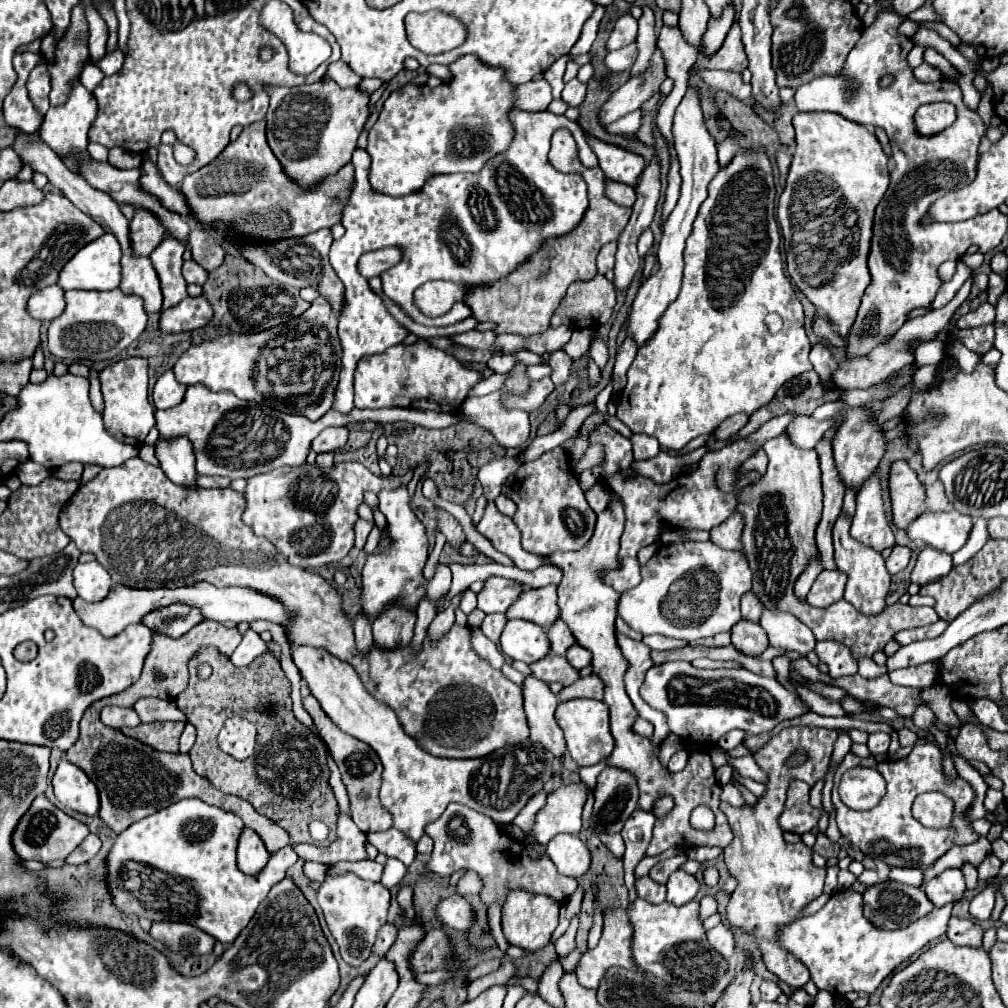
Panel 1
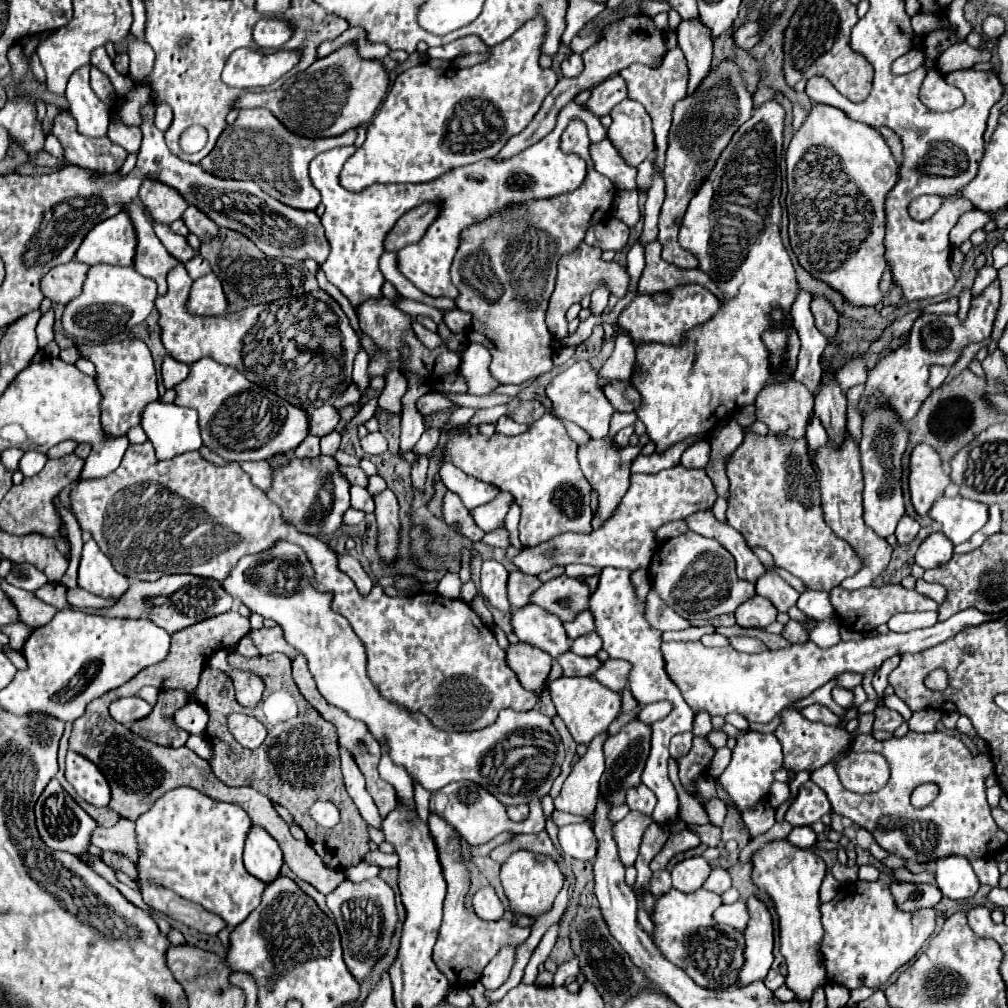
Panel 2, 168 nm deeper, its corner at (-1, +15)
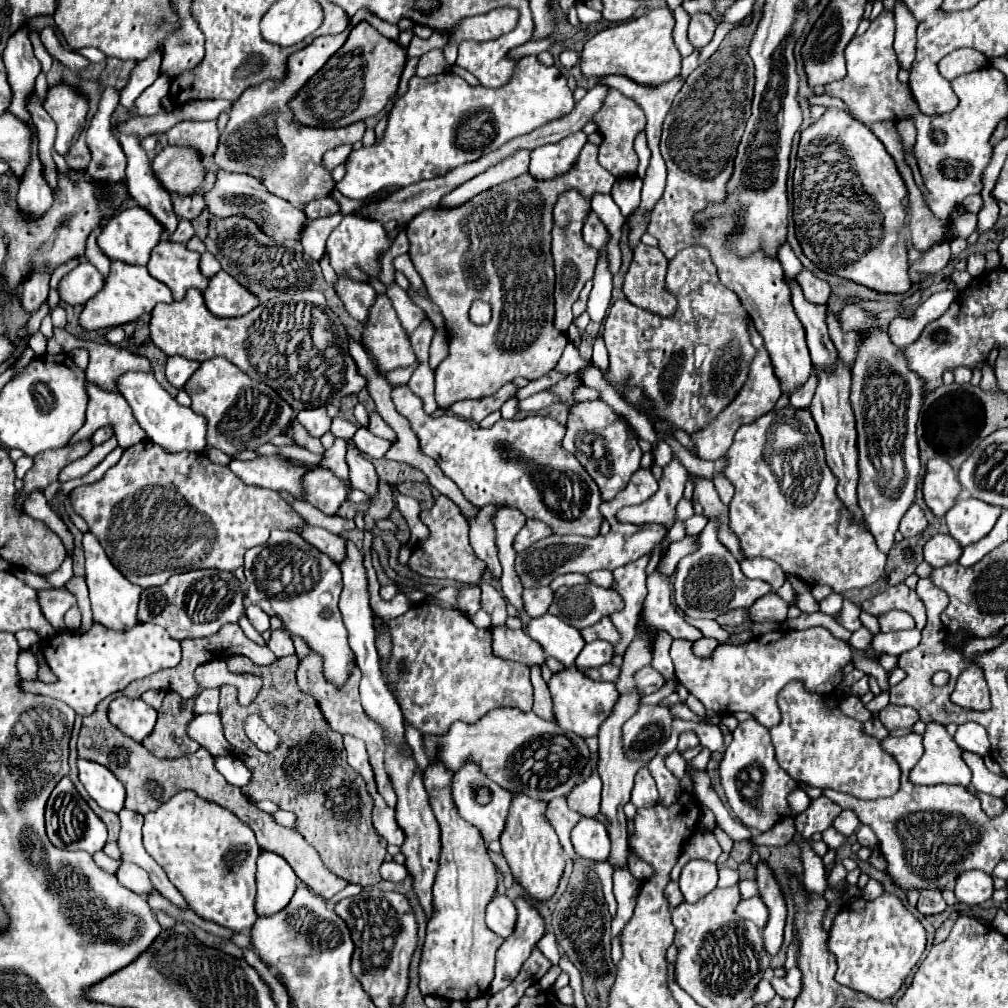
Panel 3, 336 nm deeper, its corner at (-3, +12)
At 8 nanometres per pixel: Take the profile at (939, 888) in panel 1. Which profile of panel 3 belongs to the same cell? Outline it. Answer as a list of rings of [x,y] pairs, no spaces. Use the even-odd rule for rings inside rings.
[[[966,871],[958,877],[954,885],[954,893],[964,905],[970,905],[970,907],[980,905],[992,897],[994,877],[982,871]]]

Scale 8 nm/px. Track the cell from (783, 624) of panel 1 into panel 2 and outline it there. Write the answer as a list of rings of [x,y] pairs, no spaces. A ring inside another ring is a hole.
[[[766,572],[758,582],[756,582],[756,594],[764,596],[766,600],[770,600],[776,610],[780,614],[786,614],[792,606],[796,606],[798,600],[798,592],[788,586],[780,576],[776,576],[774,572]]]

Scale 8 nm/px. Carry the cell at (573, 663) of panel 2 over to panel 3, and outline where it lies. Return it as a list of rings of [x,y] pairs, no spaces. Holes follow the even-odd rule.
[[[602,665],[602,667],[598,667],[598,669],[590,669],[590,671],[586,671],[592,679],[598,679],[598,681],[616,681],[618,679],[618,675],[620,675],[620,669],[618,667],[614,667],[614,665]]]

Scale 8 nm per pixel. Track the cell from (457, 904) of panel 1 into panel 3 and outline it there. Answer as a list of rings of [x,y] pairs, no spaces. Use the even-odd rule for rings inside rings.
[[[496,895],[486,907],[486,925],[500,937],[510,937],[516,923],[516,907],[508,897]]]

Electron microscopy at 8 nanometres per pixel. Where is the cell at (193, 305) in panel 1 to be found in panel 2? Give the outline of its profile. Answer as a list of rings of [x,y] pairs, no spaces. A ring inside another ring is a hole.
[[[206,274],[194,280],[190,296],[188,296],[188,312],[198,316],[218,316],[226,314],[226,298],[222,292],[222,284],[214,274]]]

